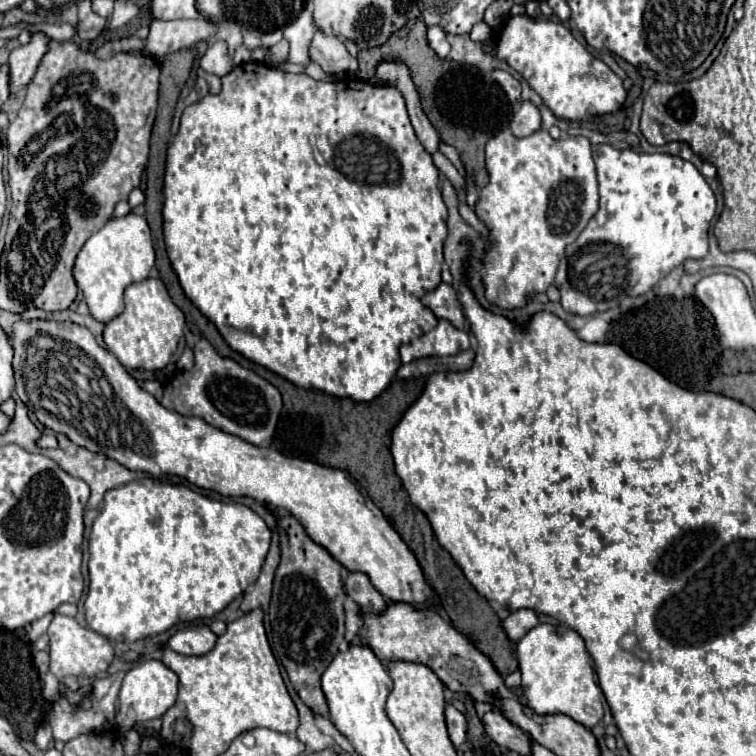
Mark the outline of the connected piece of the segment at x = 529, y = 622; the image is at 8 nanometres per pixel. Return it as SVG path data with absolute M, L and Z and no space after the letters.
M518 609L514 613L510 613L504 621L504 631L512 641L518 641L520 637L524 637L534 625L538 625L538 615L532 609Z

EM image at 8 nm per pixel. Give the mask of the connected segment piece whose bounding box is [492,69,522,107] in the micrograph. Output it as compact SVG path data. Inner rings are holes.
M502 69L492 71L492 79L498 81L498 83L502 85L502 89L506 91L510 103L512 103L514 107L518 107L518 105L520 105L520 99L522 99L522 87L520 87L520 81L514 79L508 71L502 71Z

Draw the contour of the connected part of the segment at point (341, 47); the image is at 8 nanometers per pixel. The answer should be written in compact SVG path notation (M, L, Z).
M318 27L310 45L310 59L330 75L354 73L358 69L358 61L348 53L344 39L338 35L326 35Z

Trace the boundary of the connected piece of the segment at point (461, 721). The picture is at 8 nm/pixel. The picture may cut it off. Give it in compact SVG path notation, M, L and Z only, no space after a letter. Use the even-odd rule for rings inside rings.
M448 705L446 707L446 725L448 725L450 741L454 743L454 747L460 747L466 741L466 733L468 733L466 717L456 707Z

